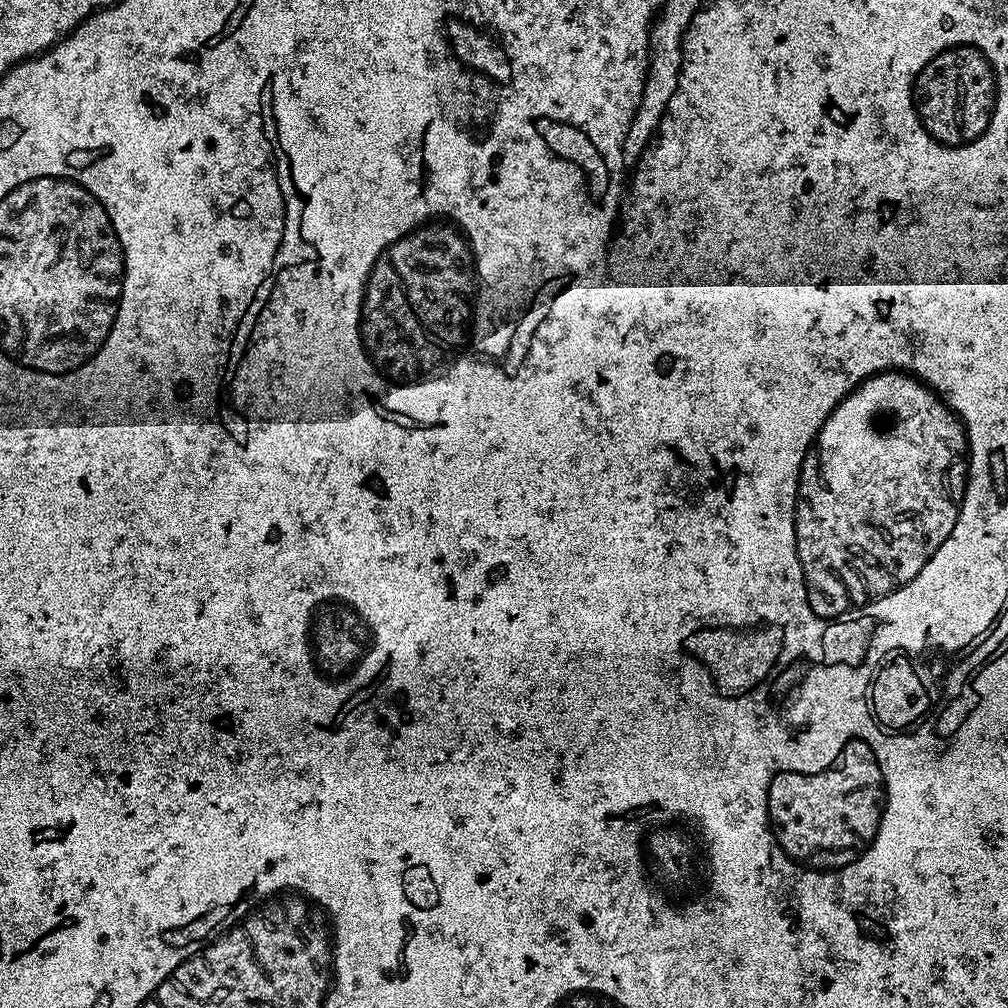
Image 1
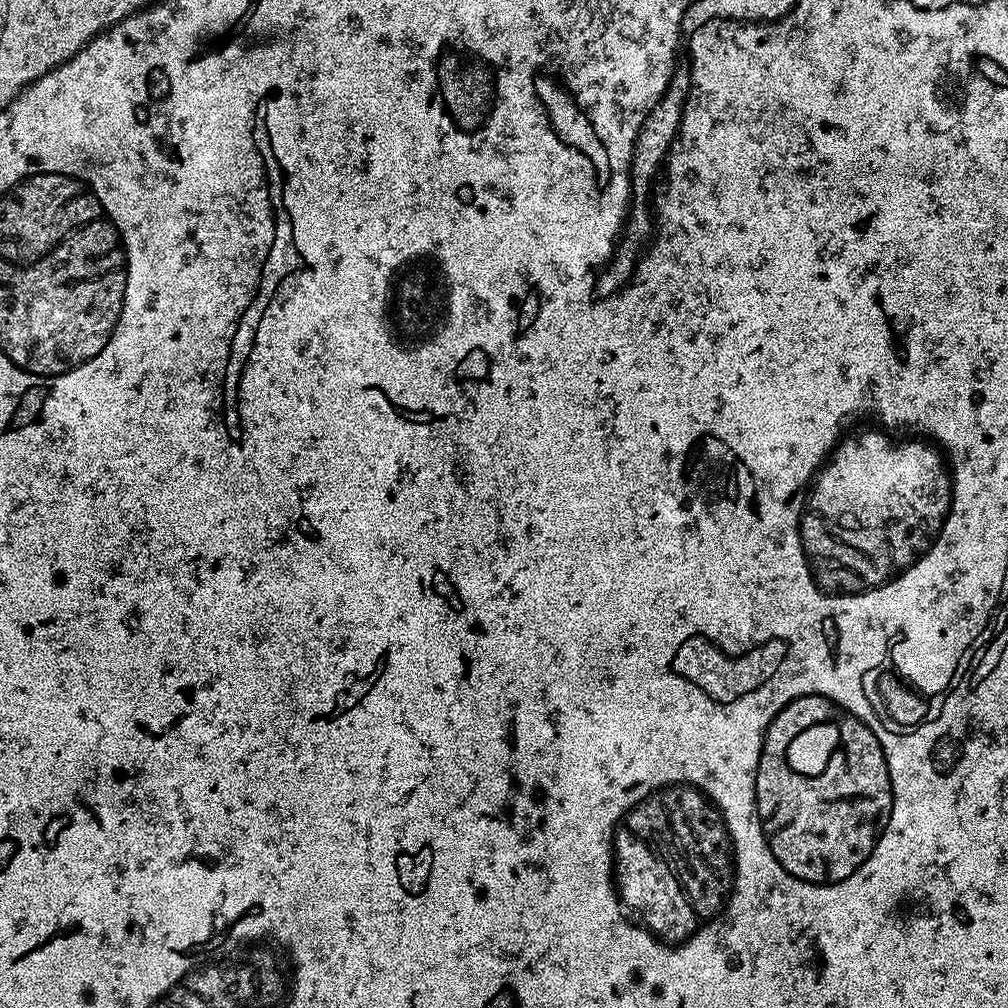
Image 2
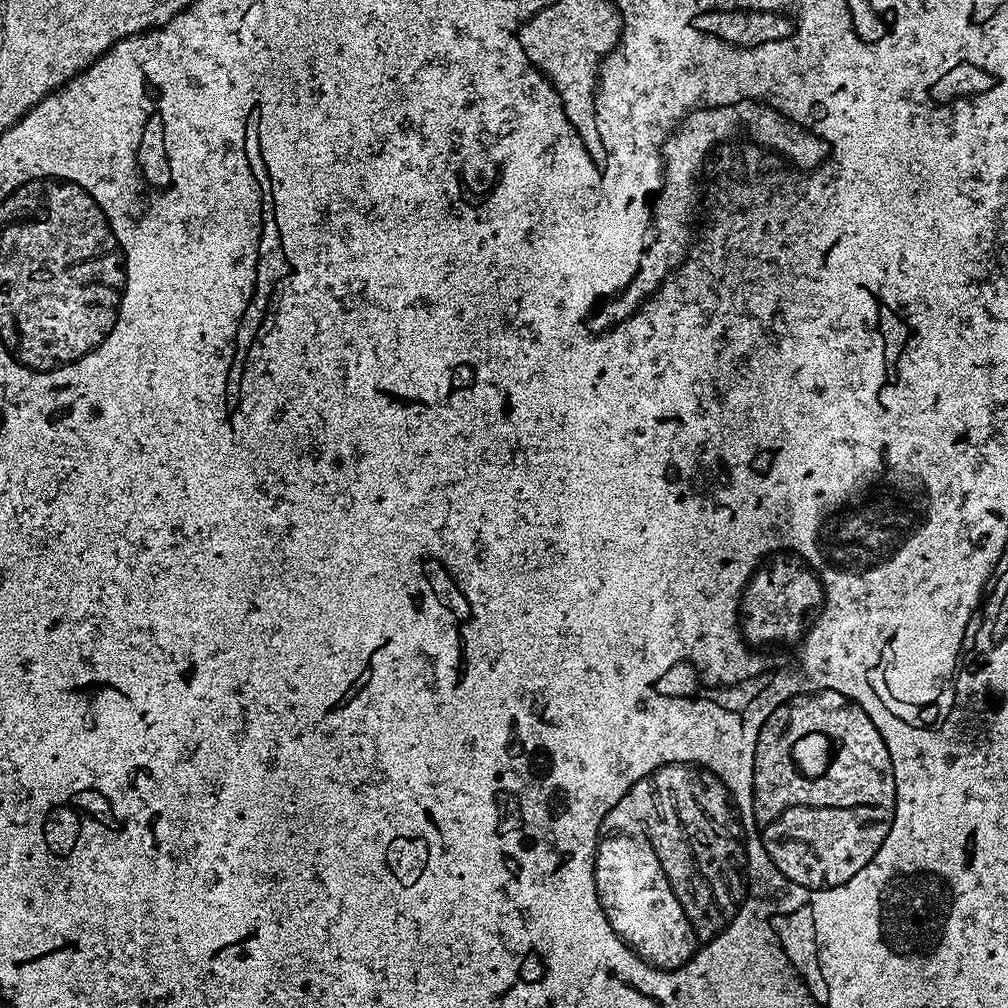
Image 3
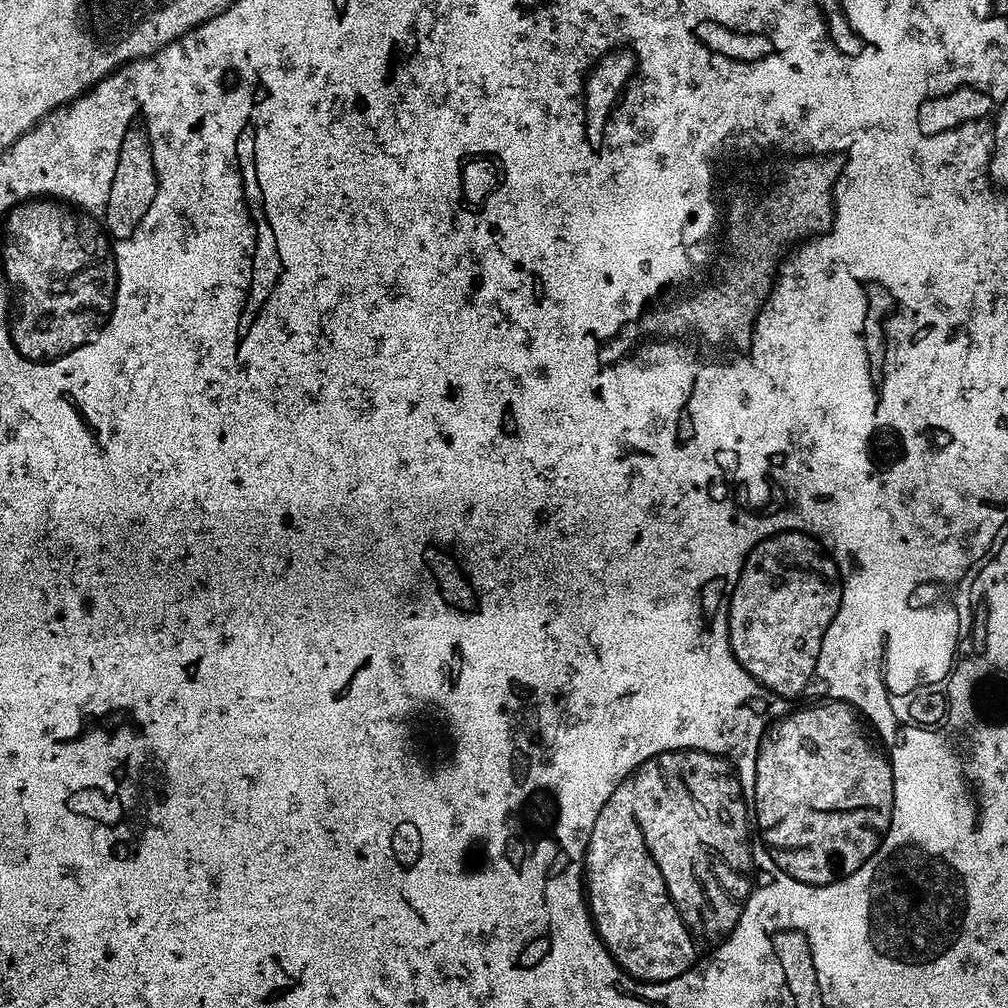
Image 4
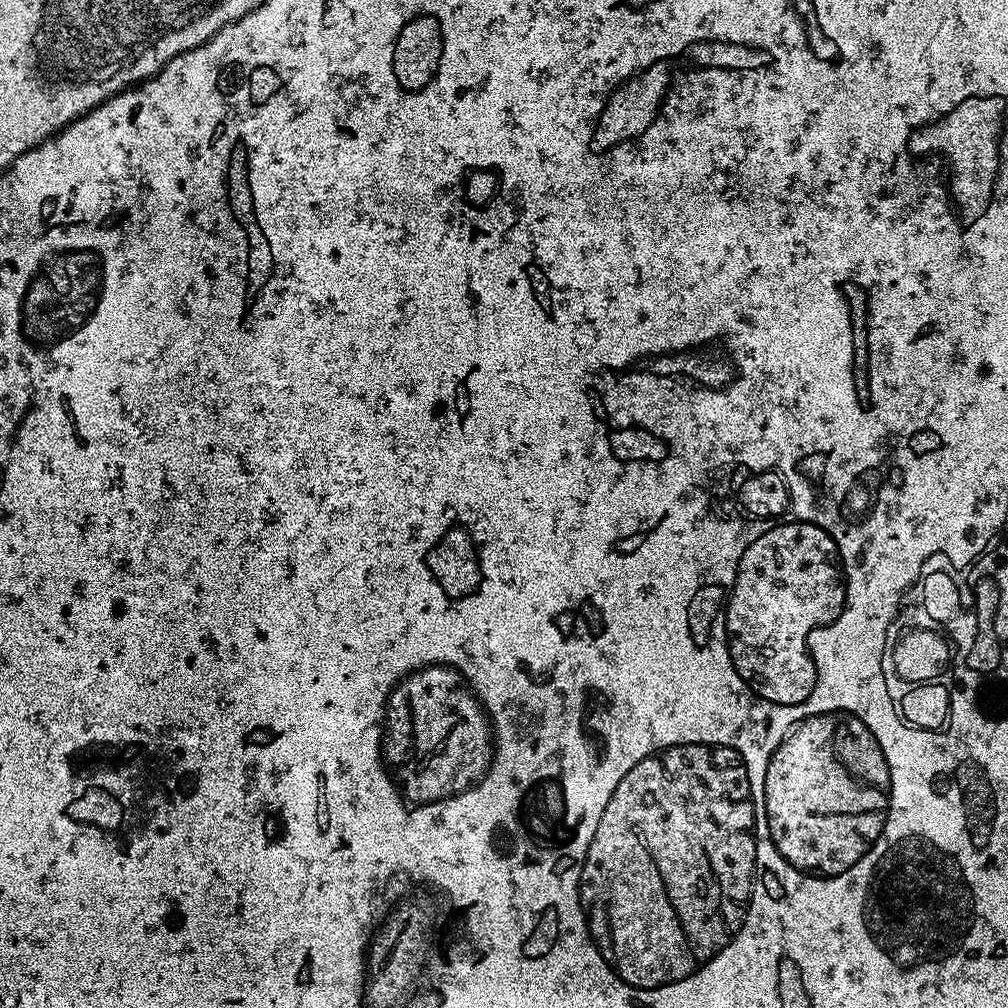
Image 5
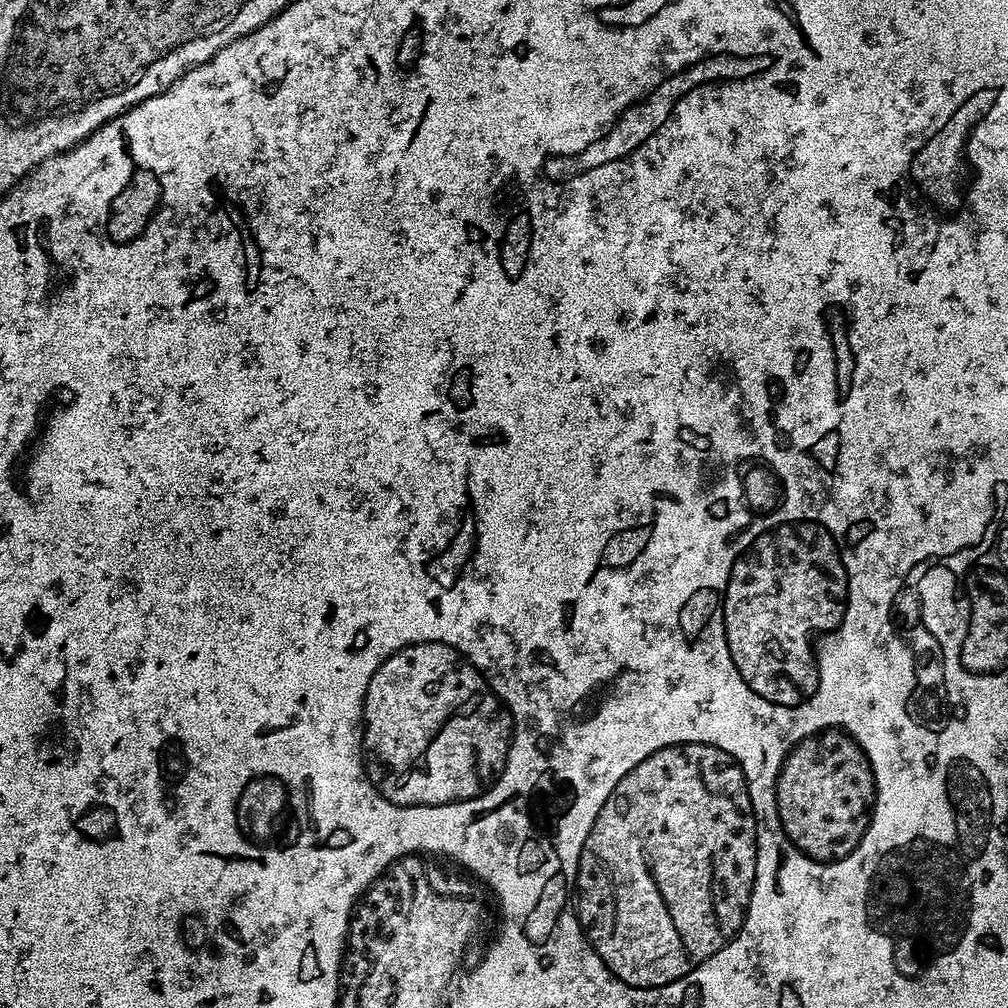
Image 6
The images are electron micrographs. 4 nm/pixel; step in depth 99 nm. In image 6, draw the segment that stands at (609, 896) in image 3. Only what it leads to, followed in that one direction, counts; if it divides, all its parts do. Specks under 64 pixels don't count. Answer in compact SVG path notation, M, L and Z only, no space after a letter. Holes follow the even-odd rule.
M636 868L640 876L624 876L618 869L618 880L640 880L640 884L620 884L620 904L616 905L614 924L614 950L620 962L612 962L609 969L623 984L632 988L661 988L677 981L692 967L687 945L680 936L679 925L672 918L672 910L663 905L656 889L649 883L644 868Z

